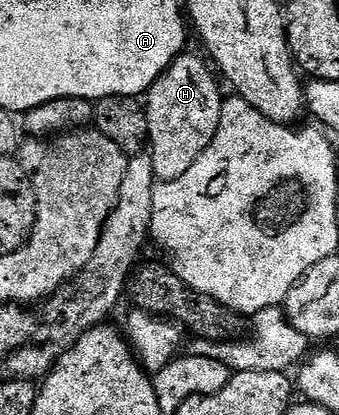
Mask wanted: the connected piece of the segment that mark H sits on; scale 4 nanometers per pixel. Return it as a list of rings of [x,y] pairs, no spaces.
[[[189,54],[178,56],[145,93],[144,107],[150,131],[148,155],[152,158],[155,181],[180,178],[180,174],[185,174],[192,167],[192,162],[208,150],[212,138],[216,138],[224,93],[214,81],[211,65],[203,60]]]

